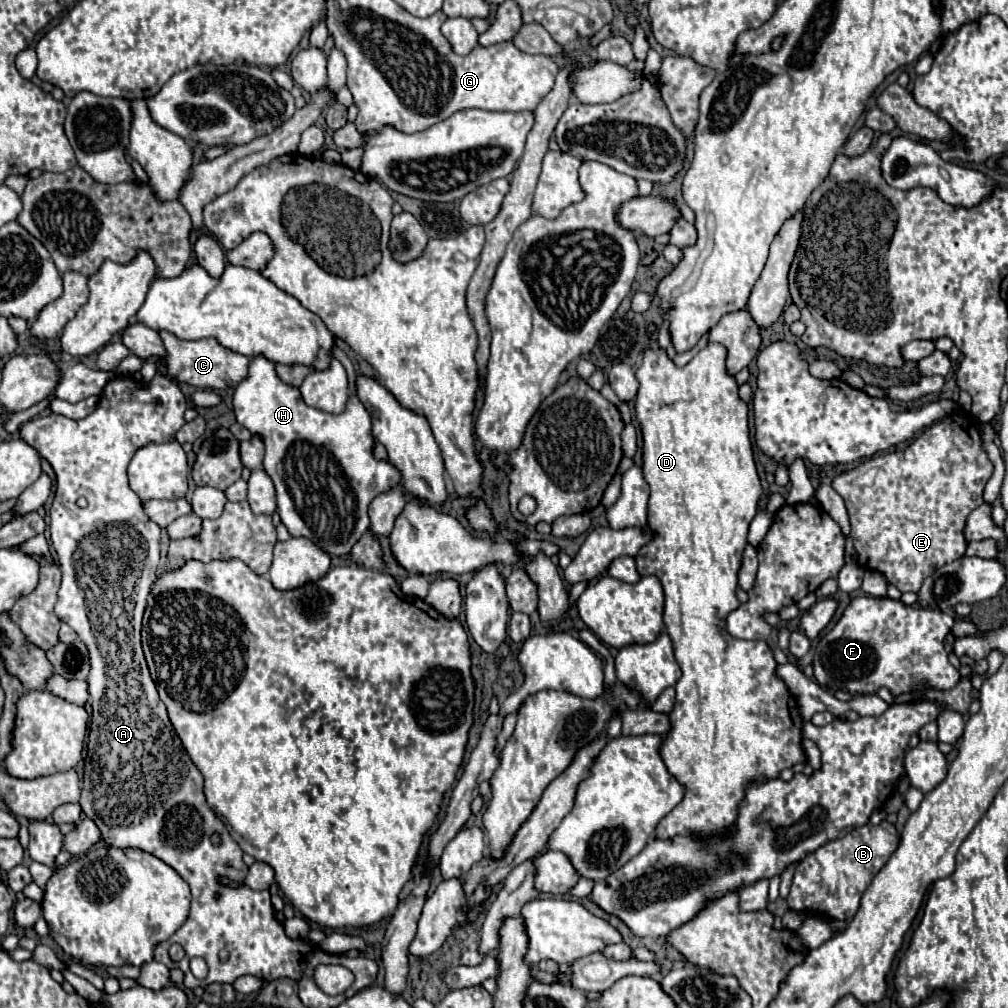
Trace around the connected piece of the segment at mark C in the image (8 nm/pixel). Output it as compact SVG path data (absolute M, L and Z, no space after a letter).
M169 331L159 333L165 349L167 349L167 375L179 383L189 383L201 389L227 391L235 389L249 375L249 359L241 353L233 353L217 343L217 339L199 339L199 341L183 341Z

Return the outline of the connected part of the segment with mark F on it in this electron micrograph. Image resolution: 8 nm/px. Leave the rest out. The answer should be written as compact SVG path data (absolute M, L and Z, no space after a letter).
M853 599L839 623L817 643L815 679L829 691L849 691L851 695L877 693L881 687L887 687L893 695L923 689L949 691L961 679L959 671L955 675L945 649L945 637L953 623L955 619L947 613L907 607L893 599Z

